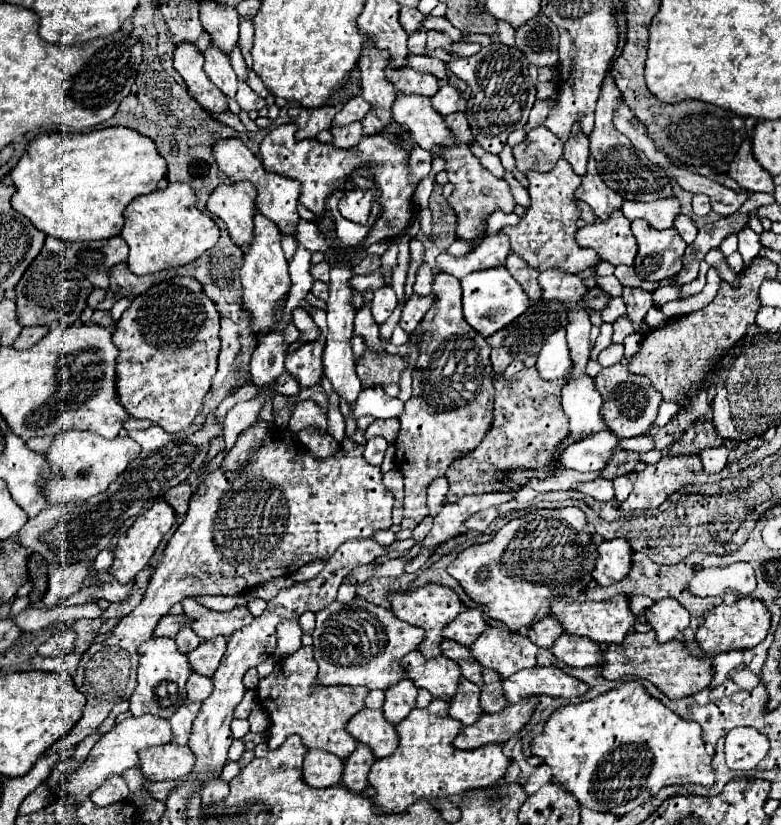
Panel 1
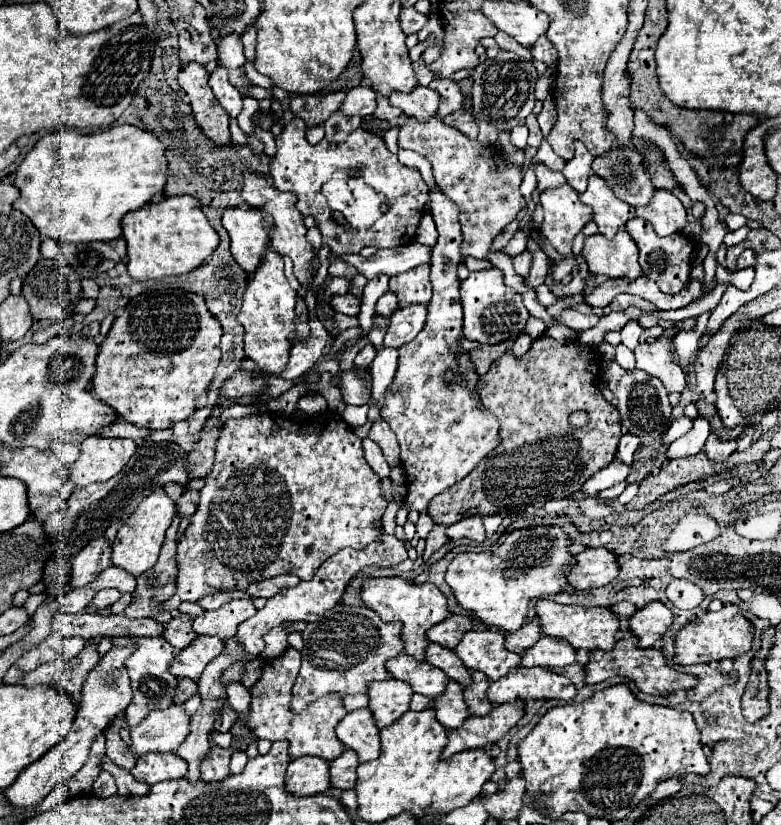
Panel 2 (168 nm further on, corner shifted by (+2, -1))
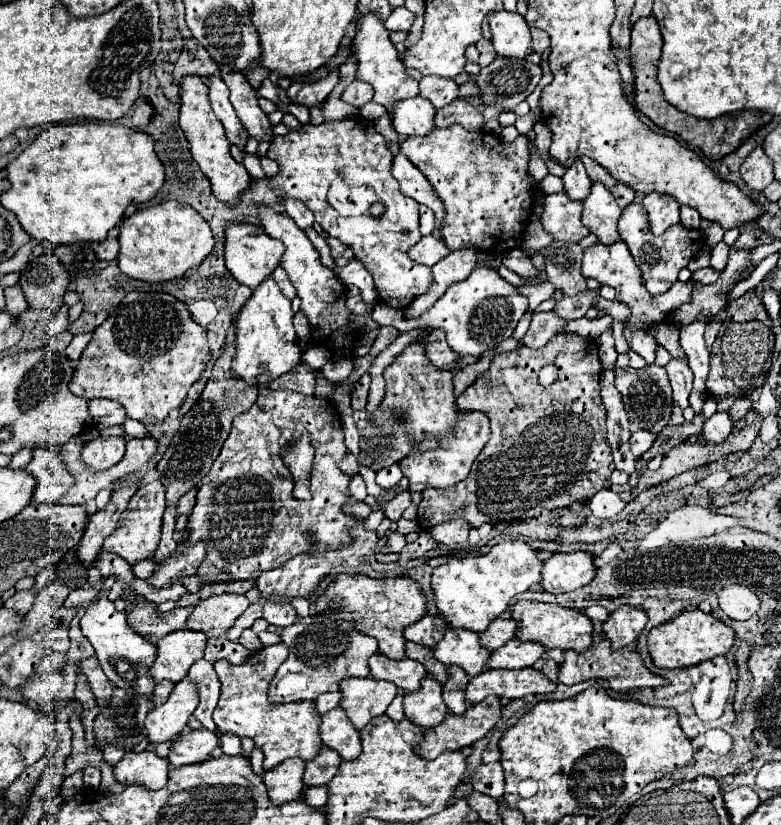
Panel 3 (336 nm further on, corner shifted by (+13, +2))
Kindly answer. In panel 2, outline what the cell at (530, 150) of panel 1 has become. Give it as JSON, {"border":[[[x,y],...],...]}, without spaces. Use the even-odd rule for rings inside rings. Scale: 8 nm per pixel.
{"border":[[[531,162],[531,166],[533,166],[533,172],[535,172],[535,176],[537,176],[537,188],[539,190],[547,190],[547,188],[557,188],[557,186],[561,186],[561,184],[565,184],[565,176],[561,174],[561,172],[555,172],[555,170],[551,170],[551,168],[547,168],[543,162]]]}

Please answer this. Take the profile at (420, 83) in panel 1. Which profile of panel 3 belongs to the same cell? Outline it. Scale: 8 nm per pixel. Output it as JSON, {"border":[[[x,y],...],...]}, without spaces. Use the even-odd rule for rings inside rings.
{"border":[[[424,97],[404,99],[394,105],[394,129],[402,137],[428,135],[434,129],[436,109]]]}

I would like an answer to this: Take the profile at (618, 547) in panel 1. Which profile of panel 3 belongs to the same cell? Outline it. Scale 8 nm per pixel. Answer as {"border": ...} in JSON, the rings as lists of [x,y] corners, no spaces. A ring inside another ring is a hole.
{"border":[[[556,553],[544,561],[540,587],[546,593],[570,593],[594,579],[596,567],[590,553]]]}

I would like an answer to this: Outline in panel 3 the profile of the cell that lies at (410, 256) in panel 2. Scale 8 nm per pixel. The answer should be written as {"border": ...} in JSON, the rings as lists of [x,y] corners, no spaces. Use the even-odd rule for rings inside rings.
{"border":[[[428,235],[428,237],[422,237],[420,243],[416,243],[408,253],[410,253],[412,261],[424,263],[424,265],[432,267],[432,265],[436,265],[440,259],[444,259],[450,251],[444,247],[444,243],[442,243],[440,239]]]}

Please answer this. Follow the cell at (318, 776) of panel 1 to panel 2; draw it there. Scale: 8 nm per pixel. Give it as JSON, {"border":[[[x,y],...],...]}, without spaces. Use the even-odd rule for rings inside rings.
{"border":[[[317,756],[291,760],[285,776],[287,790],[299,796],[313,796],[329,790],[329,762]]]}

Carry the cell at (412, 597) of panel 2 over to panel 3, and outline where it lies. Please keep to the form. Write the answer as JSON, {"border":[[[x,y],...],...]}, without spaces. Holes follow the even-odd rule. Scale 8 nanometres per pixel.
{"border":[[[338,575],[316,599],[318,615],[338,615],[338,619],[350,619],[356,631],[362,631],[378,641],[378,653],[390,659],[404,657],[402,631],[424,617],[426,599],[418,589],[418,583],[410,577],[372,579],[366,575]]]}

